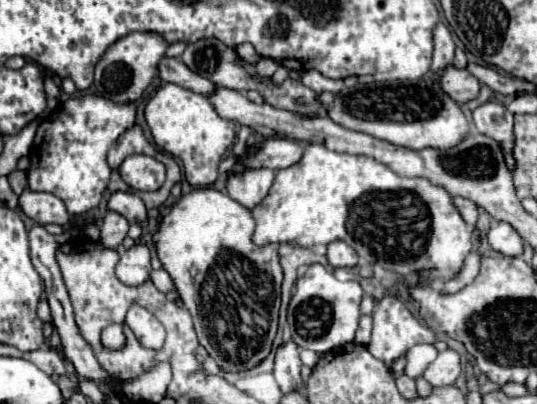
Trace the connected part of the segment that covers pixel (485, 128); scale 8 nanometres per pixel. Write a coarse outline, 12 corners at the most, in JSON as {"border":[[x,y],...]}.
{"border":[[499,102],[473,110],[473,124],[501,144],[515,170],[513,114]]}

